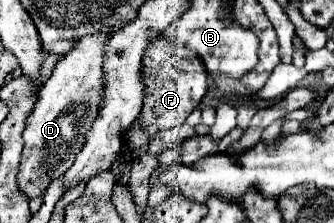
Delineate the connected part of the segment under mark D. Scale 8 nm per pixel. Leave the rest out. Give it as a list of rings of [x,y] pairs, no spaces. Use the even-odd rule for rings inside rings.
[[[96,33],[80,39],[70,53],[66,53],[38,91],[38,101],[26,119],[24,129],[24,151],[18,171],[18,187],[28,195],[36,197],[44,193],[54,177],[60,177],[74,163],[76,153],[82,149],[86,133],[100,111],[102,87],[106,87],[106,75],[102,63],[106,57],[106,41],[112,33]]]

